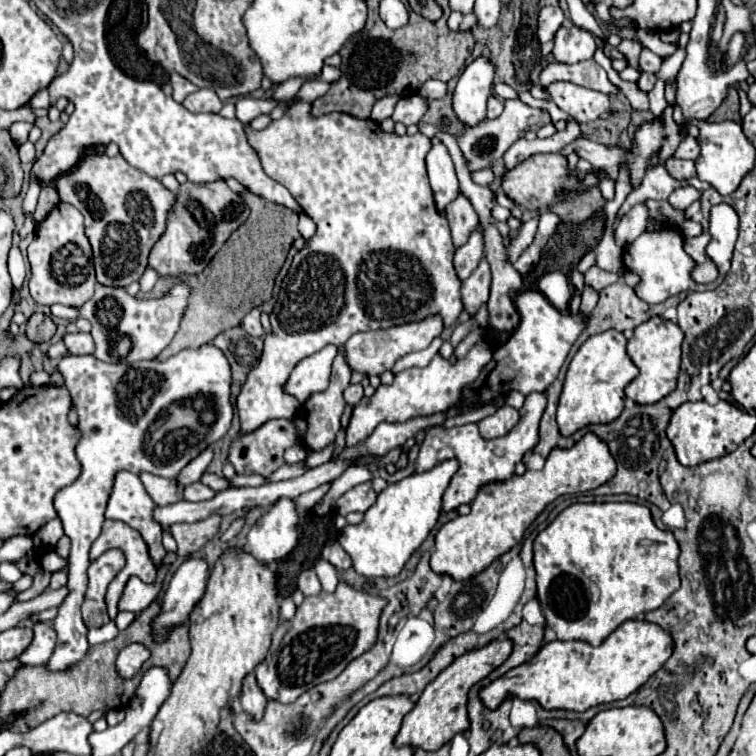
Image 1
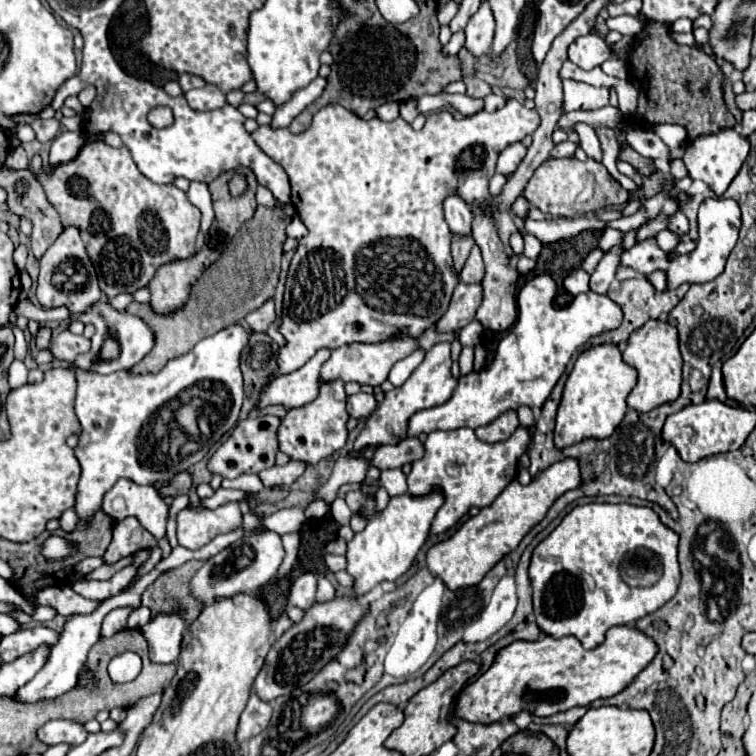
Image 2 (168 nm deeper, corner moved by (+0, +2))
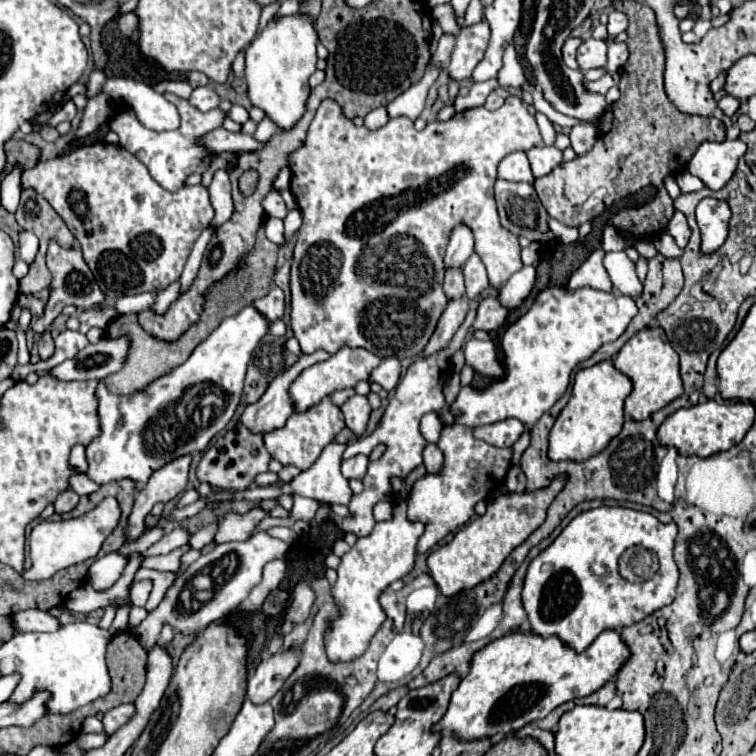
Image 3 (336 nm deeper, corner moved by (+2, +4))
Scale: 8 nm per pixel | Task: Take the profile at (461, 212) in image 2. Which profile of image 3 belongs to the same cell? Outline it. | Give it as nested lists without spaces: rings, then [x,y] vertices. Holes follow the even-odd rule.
[[[461,224],[453,230],[451,240],[447,244],[447,252],[445,252],[445,258],[443,258],[445,270],[463,268],[471,254],[473,254],[473,234],[465,224]]]

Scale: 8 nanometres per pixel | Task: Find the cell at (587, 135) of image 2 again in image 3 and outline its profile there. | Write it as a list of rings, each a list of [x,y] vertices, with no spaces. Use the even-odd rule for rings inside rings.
[[[509,45],[505,50],[505,56],[503,56],[503,68],[499,70],[497,80],[499,80],[499,84],[501,84],[503,88],[509,88],[509,86],[519,88],[519,86],[525,82],[523,67],[516,50],[512,45]]]

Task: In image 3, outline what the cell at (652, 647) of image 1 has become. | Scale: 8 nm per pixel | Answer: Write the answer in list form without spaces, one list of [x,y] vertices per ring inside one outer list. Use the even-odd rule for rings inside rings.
[[[605,630],[581,654],[567,648],[557,636],[507,634],[491,640],[471,656],[471,670],[453,692],[445,716],[433,732],[449,730],[459,740],[481,740],[497,734],[515,734],[525,724],[545,718],[559,704],[597,692],[629,658],[619,632]]]

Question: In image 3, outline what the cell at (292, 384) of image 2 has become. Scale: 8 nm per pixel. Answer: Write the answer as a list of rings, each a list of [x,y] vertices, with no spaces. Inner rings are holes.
[[[317,350],[313,354],[303,354],[291,368],[287,368],[281,376],[277,376],[265,394],[255,402],[245,408],[241,414],[241,424],[245,424],[253,434],[267,434],[271,430],[277,430],[285,426],[287,418],[293,414],[293,402],[289,402],[289,382],[301,374],[301,370],[327,360],[329,354],[325,350]]]

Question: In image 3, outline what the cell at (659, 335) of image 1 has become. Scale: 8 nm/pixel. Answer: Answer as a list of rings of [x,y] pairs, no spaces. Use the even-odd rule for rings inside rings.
[[[645,328],[637,332],[615,356],[613,366],[631,378],[633,392],[625,400],[625,412],[633,420],[645,420],[653,412],[661,410],[675,398],[683,394],[683,382],[679,376],[679,356],[669,346],[669,340],[665,338],[665,332],[661,328]]]

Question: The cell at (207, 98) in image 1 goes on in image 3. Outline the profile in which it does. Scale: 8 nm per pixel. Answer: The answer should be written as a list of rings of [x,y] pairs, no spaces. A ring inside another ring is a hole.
[[[201,86],[201,88],[195,88],[189,102],[199,108],[201,112],[207,112],[207,110],[213,110],[219,106],[221,98],[217,96],[217,92],[211,88],[211,86]]]

